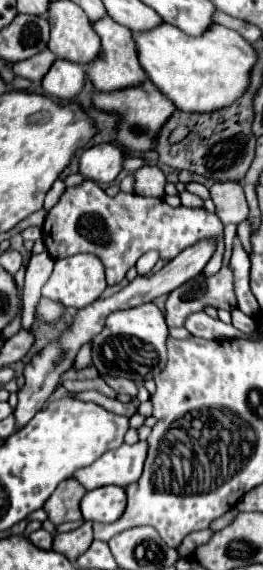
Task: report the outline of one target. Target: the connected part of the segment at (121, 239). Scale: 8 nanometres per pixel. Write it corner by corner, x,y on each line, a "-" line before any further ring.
93,180
67,188
59,202
49,210
43,224
43,240
53,258
65,258
79,252
93,254
103,262
109,286
119,284
125,278
125,272
135,266
137,258
145,252
157,250
161,260
173,260
183,248
205,238
215,238
217,248
202,275
216,274
222,267
225,251
223,232
224,225
219,222
217,214
207,212
205,208
173,208
163,202
163,198
145,198
127,192
119,192
115,198
109,198

